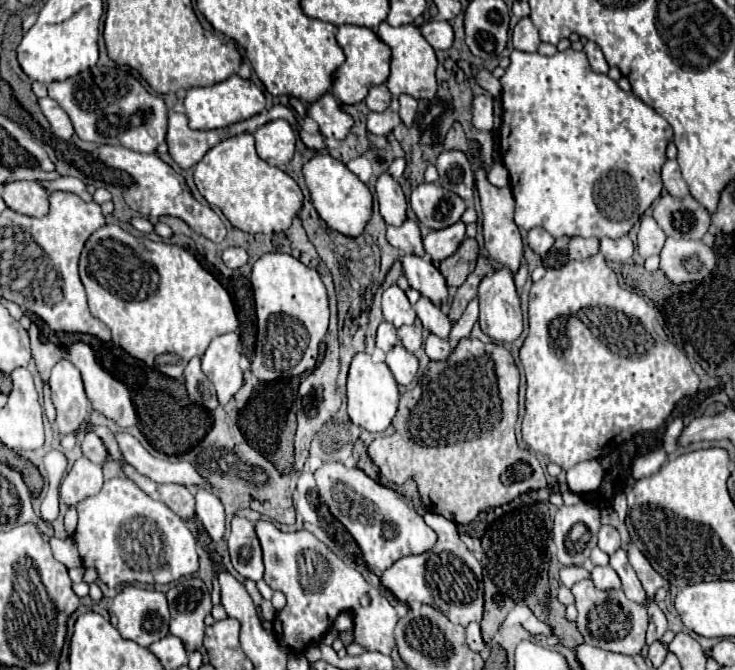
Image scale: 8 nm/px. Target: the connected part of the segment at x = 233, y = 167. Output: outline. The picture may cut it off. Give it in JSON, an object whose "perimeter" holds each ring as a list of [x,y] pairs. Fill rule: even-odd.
{"perimeter":[[[248,132],[226,138],[208,150],[194,166],[194,182],[208,204],[218,206],[234,228],[250,234],[272,234],[290,228],[304,202],[298,184],[256,154],[254,136]]]}

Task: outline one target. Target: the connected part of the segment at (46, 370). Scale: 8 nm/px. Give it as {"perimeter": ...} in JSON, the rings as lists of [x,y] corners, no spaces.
{"perimeter":[[[36,324],[30,326],[28,330],[30,334],[30,342],[32,342],[32,358],[36,362],[38,374],[42,378],[42,382],[48,382],[50,378],[50,370],[52,366],[62,358],[62,352],[56,344],[52,342],[40,342],[40,328]]]}

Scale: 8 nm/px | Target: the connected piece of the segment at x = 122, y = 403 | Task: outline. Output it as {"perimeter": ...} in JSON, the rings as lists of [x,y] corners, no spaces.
{"perimeter":[[[78,342],[78,344],[72,344],[70,348],[64,348],[62,352],[64,352],[64,358],[70,360],[80,370],[86,394],[88,394],[88,398],[90,398],[90,402],[92,402],[96,412],[102,412],[106,418],[112,418],[122,428],[130,428],[130,426],[134,426],[138,422],[136,420],[136,412],[134,412],[134,404],[132,404],[132,396],[130,396],[128,388],[122,382],[114,380],[106,370],[100,368],[100,364],[96,362],[94,352],[92,352],[92,348],[88,344]]]}

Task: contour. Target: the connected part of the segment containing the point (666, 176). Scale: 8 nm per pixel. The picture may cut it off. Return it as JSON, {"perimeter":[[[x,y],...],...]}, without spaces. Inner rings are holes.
{"perimeter":[[[666,160],[664,162],[664,166],[662,166],[662,182],[664,182],[664,188],[672,196],[686,196],[688,194],[688,184],[684,182],[676,160]]]}

